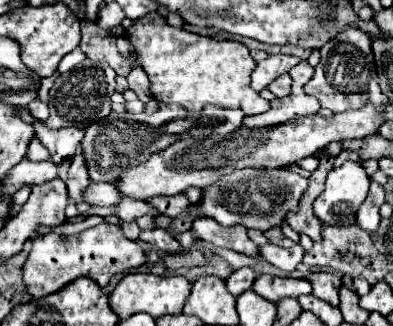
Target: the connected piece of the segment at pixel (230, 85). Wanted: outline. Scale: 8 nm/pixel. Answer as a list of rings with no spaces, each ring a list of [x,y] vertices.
[[[165,19],[135,21],[125,37],[135,45],[139,63],[151,79],[153,97],[161,103],[179,103],[187,111],[201,111],[207,103],[225,109],[241,109],[245,115],[269,111],[269,101],[249,87],[249,75],[257,67],[249,49],[237,41],[219,41],[167,25]]]

